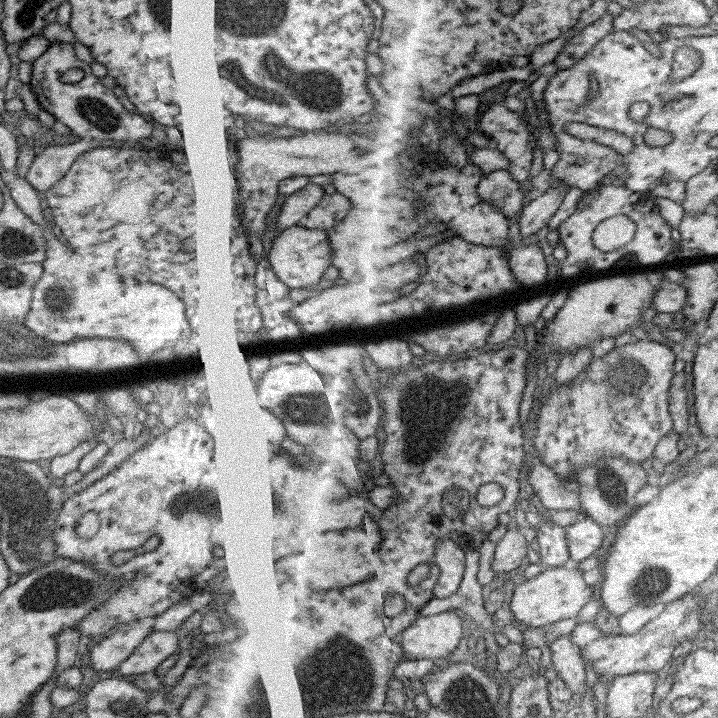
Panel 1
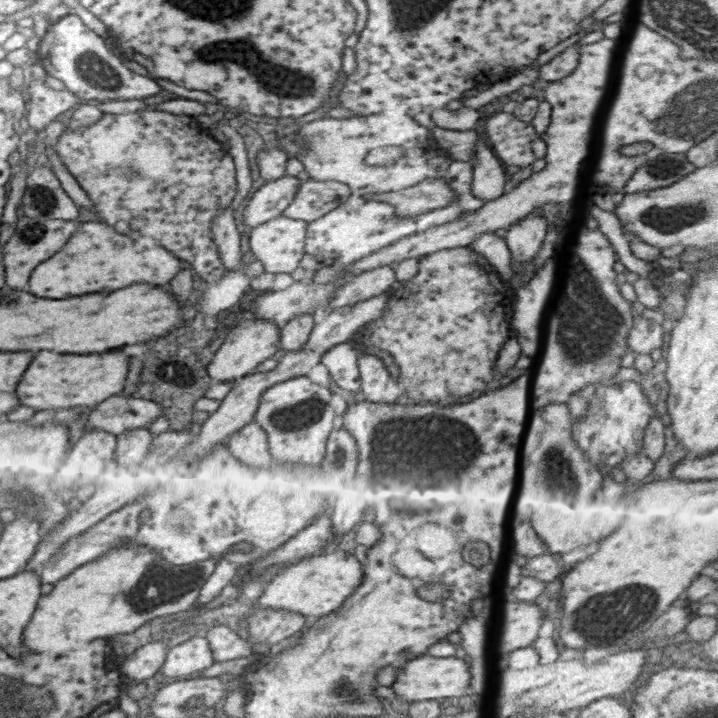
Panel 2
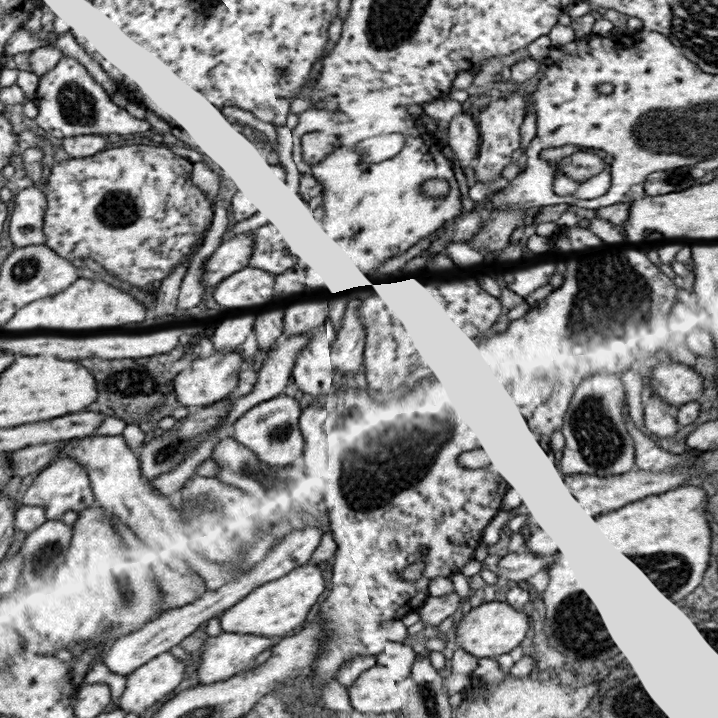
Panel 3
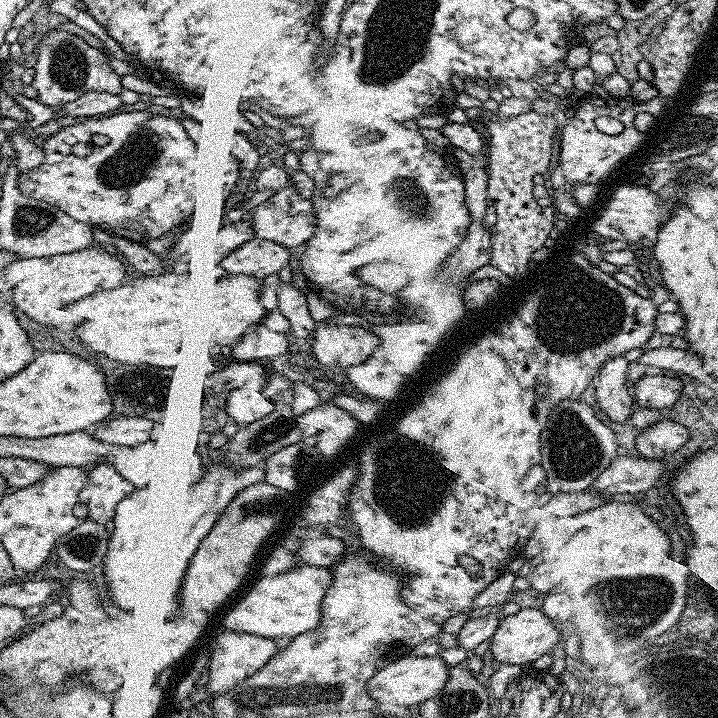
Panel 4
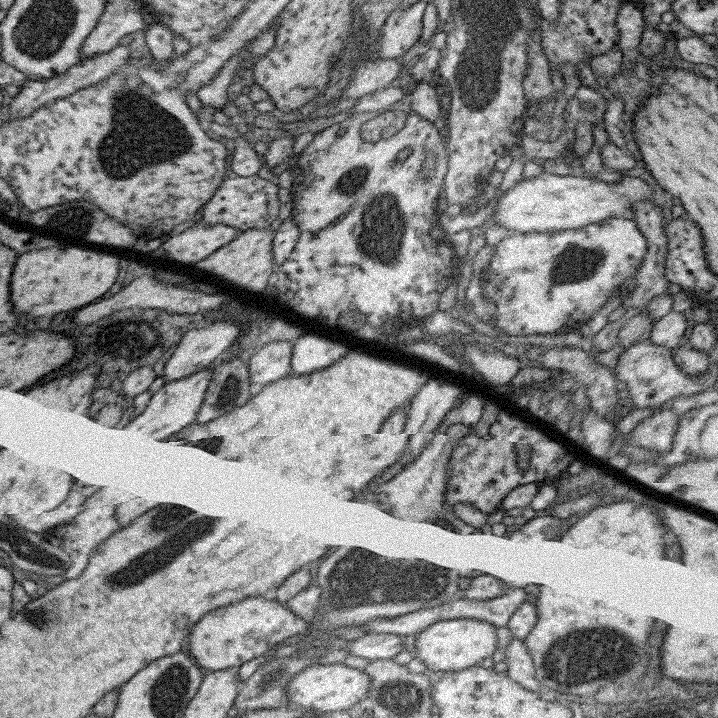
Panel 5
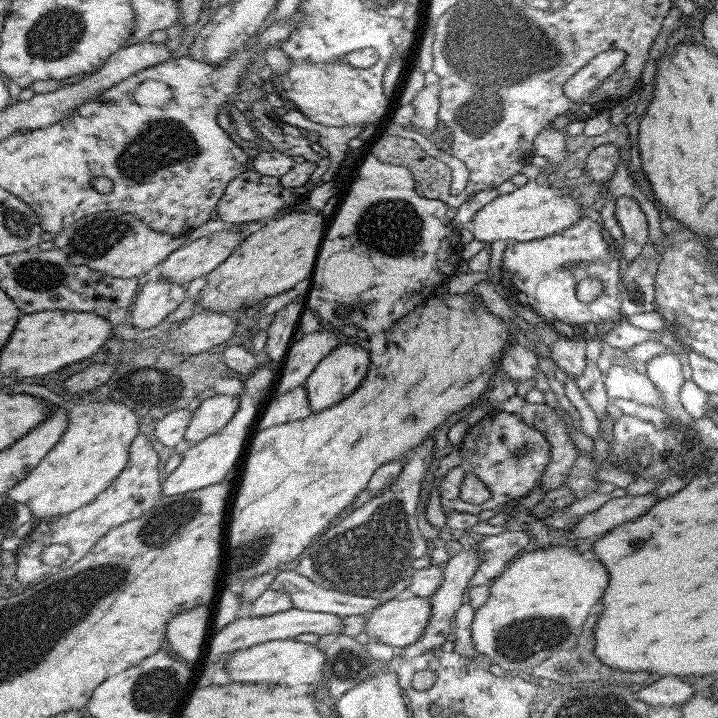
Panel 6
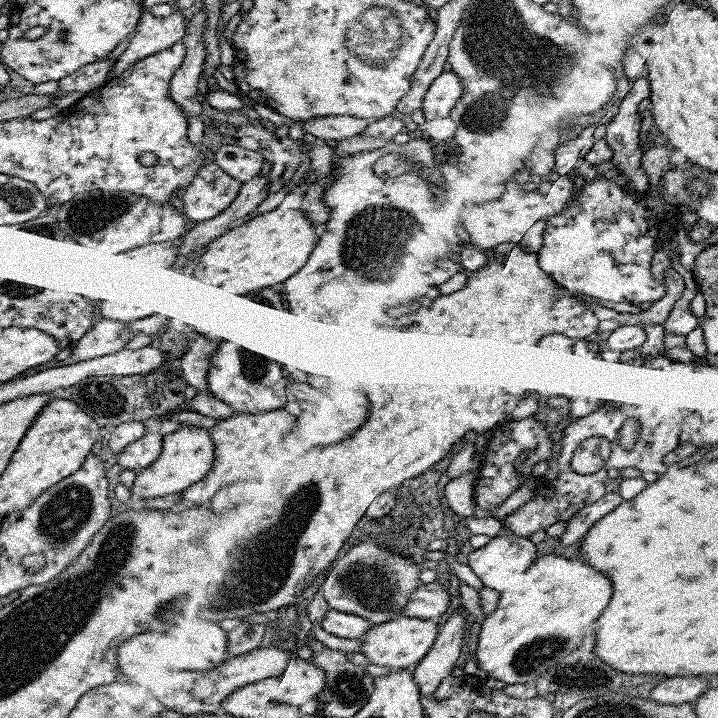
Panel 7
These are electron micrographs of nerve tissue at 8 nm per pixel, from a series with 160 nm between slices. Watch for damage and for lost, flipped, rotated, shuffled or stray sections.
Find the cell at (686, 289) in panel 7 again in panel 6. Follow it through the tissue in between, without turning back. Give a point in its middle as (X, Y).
(665, 374)

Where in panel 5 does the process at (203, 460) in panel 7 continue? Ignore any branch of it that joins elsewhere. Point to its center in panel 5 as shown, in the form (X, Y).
(174, 406)

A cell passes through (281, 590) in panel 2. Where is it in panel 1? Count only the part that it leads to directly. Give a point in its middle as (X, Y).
(331, 561)

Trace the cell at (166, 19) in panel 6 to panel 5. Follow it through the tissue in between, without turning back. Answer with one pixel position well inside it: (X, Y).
(123, 16)

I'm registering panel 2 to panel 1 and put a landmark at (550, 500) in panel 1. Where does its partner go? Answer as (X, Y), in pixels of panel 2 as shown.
(534, 528)

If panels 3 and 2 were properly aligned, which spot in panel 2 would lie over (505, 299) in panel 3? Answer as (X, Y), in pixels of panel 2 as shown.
(515, 347)

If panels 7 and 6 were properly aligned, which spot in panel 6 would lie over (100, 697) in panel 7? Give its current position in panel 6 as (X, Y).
(121, 677)

